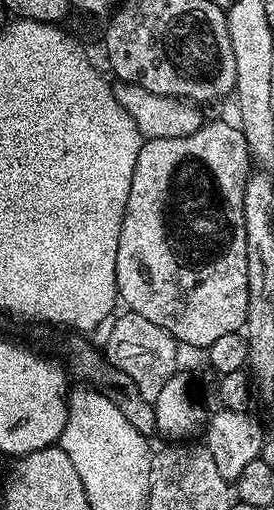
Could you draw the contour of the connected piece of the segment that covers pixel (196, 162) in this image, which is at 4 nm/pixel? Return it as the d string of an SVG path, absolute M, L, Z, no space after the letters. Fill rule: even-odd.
M206 122L193 134L181 138L155 138L144 142L139 150L137 165L134 166L133 182L126 202L125 217L122 219L121 235L117 245L117 289L119 299L127 302L130 310L148 318L153 325L161 325L180 344L209 349L218 338L238 332L244 323L248 309L248 269L246 268L246 242L244 221L244 185L251 172L251 158L244 133L231 122Z

